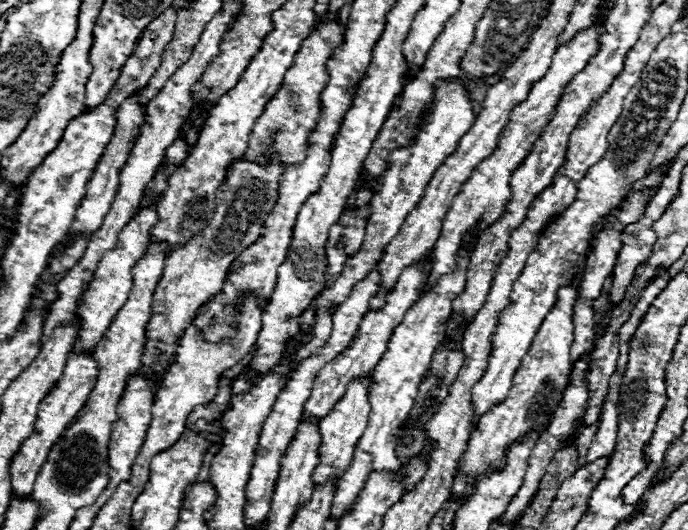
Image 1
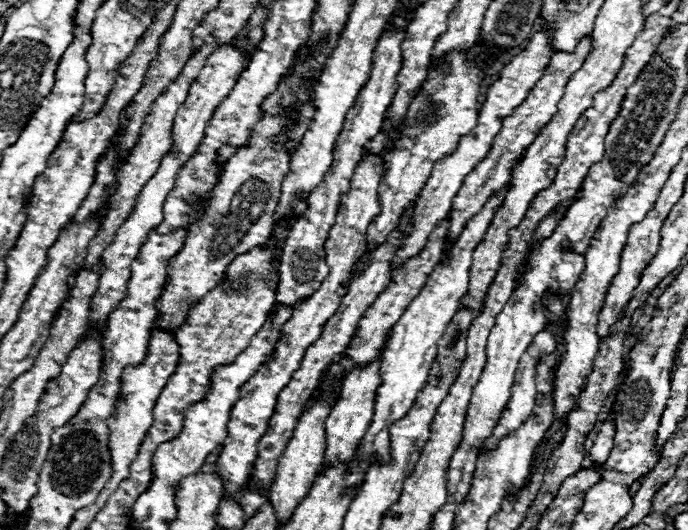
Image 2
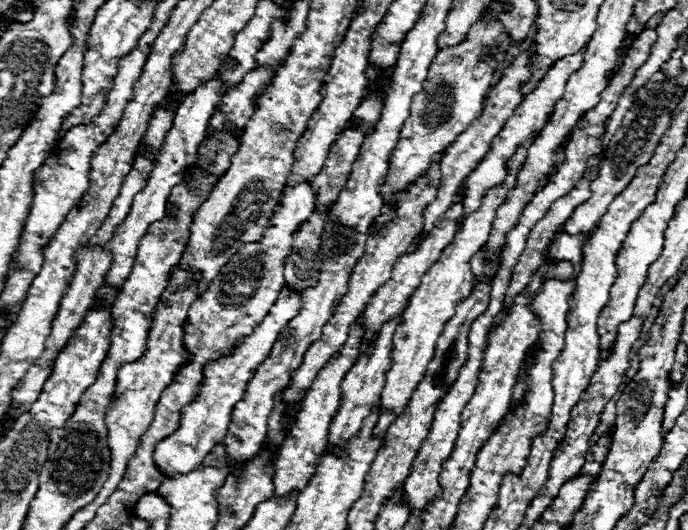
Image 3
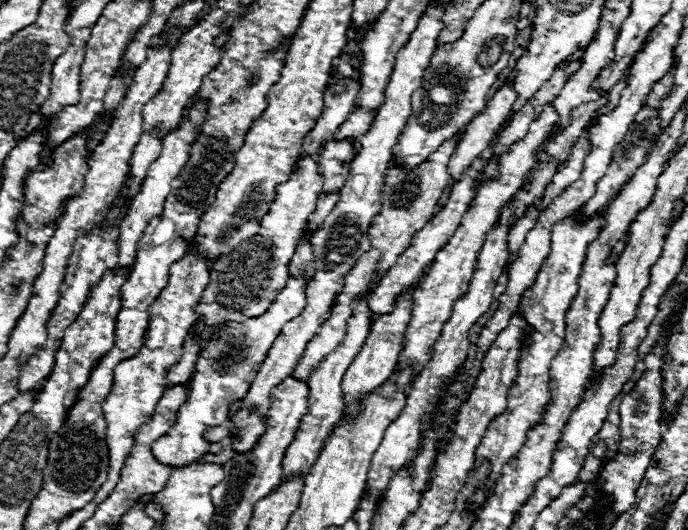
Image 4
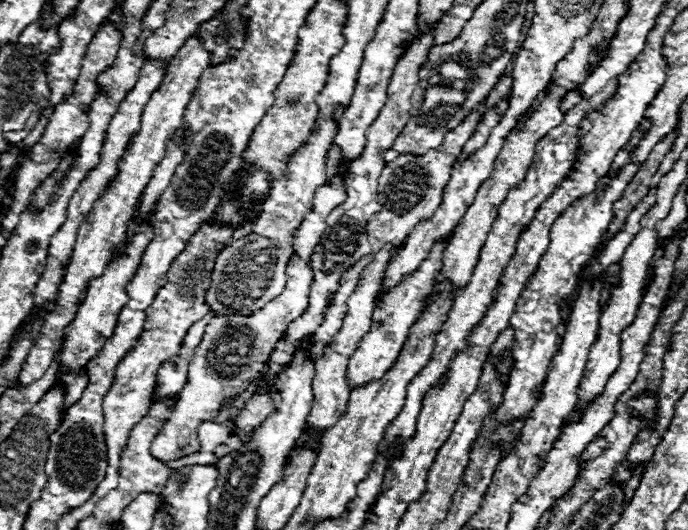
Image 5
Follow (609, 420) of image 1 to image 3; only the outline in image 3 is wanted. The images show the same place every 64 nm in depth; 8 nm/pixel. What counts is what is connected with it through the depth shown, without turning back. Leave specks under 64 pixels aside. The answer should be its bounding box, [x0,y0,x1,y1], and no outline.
[590,436,610,462]

